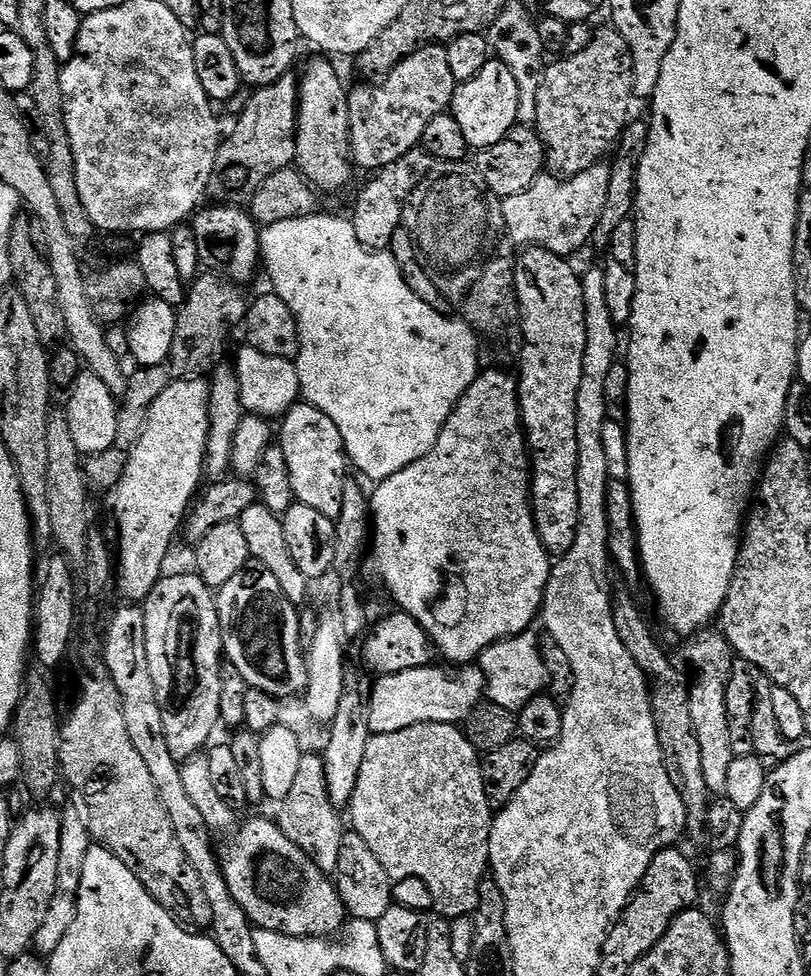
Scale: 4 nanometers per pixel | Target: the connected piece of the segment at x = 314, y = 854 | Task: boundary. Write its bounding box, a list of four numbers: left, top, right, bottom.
[278,754,346,874]

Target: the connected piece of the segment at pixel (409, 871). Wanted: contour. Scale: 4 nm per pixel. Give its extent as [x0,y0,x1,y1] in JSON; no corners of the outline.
[346,724,494,918]

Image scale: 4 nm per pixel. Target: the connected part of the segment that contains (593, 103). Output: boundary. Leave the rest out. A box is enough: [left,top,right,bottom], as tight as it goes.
[534,26,634,178]

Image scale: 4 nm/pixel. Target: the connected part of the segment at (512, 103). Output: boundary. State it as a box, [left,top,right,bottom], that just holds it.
[450,58,518,150]

